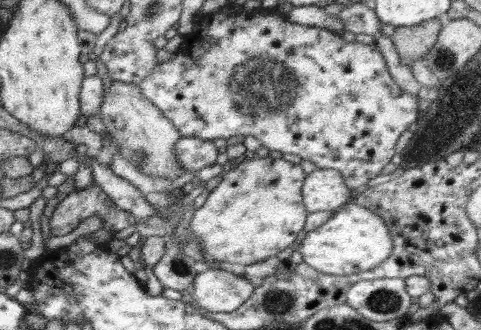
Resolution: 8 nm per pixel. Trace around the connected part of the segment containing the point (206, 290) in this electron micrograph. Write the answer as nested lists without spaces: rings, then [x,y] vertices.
[[[210,267],[193,280],[193,304],[210,313],[235,312],[254,294],[257,282],[220,267]]]

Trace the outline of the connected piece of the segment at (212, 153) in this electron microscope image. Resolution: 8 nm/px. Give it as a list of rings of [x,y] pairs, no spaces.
[[[181,136],[174,145],[174,156],[184,172],[200,172],[205,166],[216,164],[218,154],[211,140]]]

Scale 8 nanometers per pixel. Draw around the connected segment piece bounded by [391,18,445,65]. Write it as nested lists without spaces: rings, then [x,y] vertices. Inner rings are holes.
[[[434,18],[411,27],[395,27],[392,42],[404,65],[422,59],[438,40],[445,19]]]

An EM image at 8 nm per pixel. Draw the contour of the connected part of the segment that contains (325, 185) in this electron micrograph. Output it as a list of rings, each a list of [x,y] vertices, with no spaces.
[[[315,169],[302,186],[303,204],[308,213],[334,214],[351,202],[353,194],[342,174],[332,169]]]

